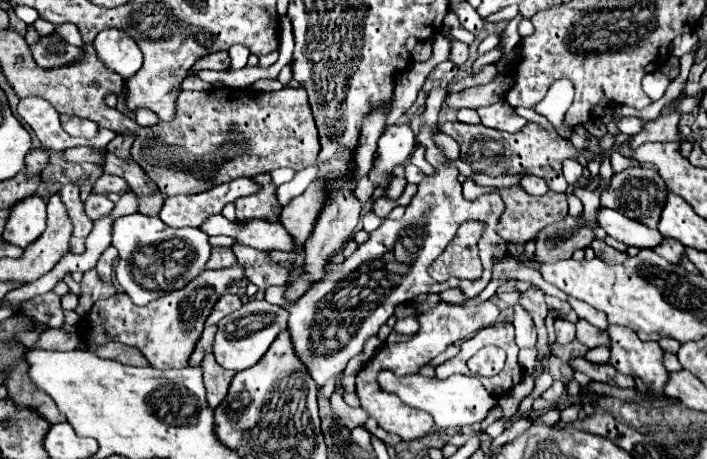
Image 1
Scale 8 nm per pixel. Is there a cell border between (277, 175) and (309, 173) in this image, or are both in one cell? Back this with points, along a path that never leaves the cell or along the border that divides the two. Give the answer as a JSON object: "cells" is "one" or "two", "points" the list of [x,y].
{"cells":"two","points":[[278,187],[282,185],[282,183],[288,183],[288,181],[292,181],[292,179],[296,177],[298,172]]}

